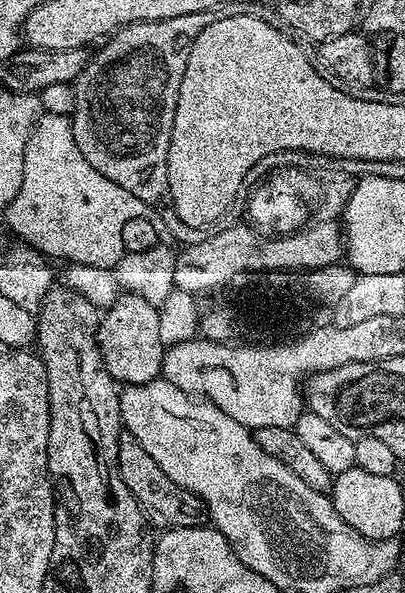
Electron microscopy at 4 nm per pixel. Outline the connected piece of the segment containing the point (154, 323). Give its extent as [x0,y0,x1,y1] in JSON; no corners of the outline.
[97,293,166,387]

